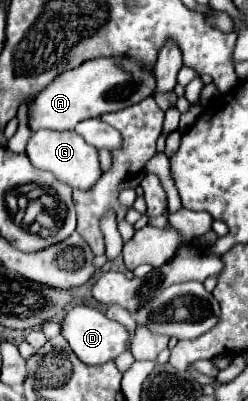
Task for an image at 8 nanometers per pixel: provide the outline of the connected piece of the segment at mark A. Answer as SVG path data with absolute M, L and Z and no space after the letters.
M97 59L97 61L85 61L85 65L65 71L57 75L55 81L51 81L37 97L29 103L29 129L75 129L75 125L89 117L101 117L103 113L121 111L133 103L139 103L147 99L155 89L155 77L151 71L137 65L137 61L131 59Z

